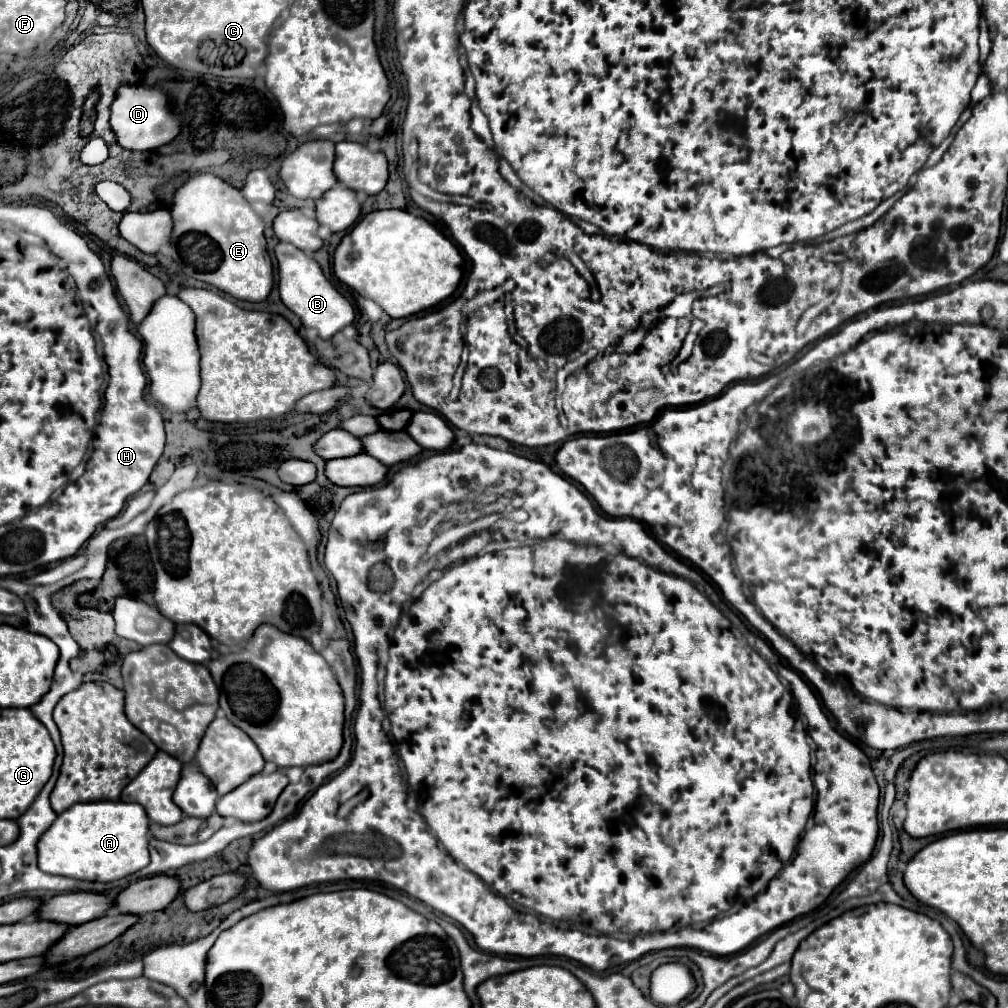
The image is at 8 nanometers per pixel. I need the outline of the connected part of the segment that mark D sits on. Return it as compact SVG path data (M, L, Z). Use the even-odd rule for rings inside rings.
M120 84L116 98L110 106L110 126L116 136L116 142L126 150L158 150L164 144L170 144L180 134L178 116L170 112L166 94L156 86L144 84Z

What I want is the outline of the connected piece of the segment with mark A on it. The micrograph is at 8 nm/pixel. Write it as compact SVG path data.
M80 802L58 814L50 830L38 842L38 866L48 874L78 880L112 882L142 870L150 862L148 816L140 804L128 802Z

